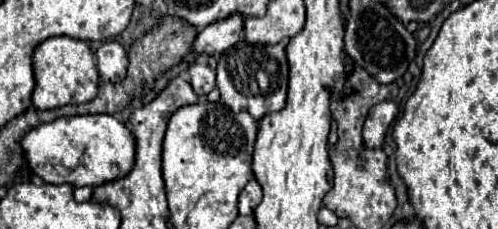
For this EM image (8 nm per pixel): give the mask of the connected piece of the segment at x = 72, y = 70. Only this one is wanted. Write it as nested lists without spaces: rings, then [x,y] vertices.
[[[51,37],[43,41],[35,49],[33,57],[35,65],[35,91],[33,91],[33,107],[39,111],[63,107],[63,105],[79,105],[87,103],[97,95],[99,87],[99,71],[93,61],[93,53],[85,41],[71,37]]]

